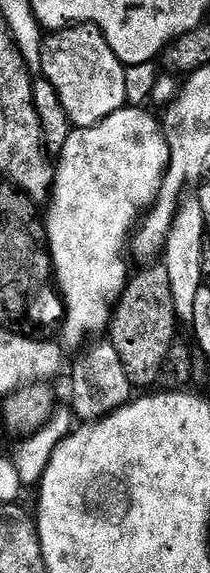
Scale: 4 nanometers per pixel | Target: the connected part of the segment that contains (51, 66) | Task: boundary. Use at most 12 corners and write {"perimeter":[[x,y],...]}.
{"perimeter":[[93,22],[42,42],[40,71],[78,126],[127,103],[127,65]]}

